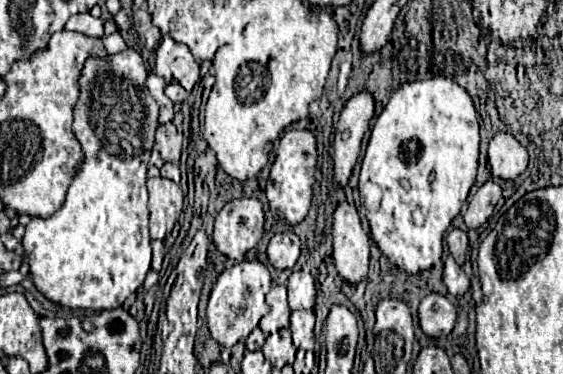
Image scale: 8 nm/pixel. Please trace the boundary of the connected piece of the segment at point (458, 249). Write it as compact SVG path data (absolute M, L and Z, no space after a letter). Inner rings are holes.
M453 228L449 234L447 234L447 246L449 246L449 252L451 256L455 258L455 262L459 266L463 266L465 262L465 256L467 256L467 234L459 228Z

